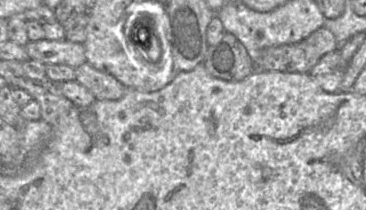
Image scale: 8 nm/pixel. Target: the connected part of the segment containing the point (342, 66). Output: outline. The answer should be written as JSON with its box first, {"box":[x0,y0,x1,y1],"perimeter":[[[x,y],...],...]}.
{"box":[308,50,348,93],"perimeter":[[[336,50],[324,55],[308,74],[325,92],[337,93],[348,65]]]}

